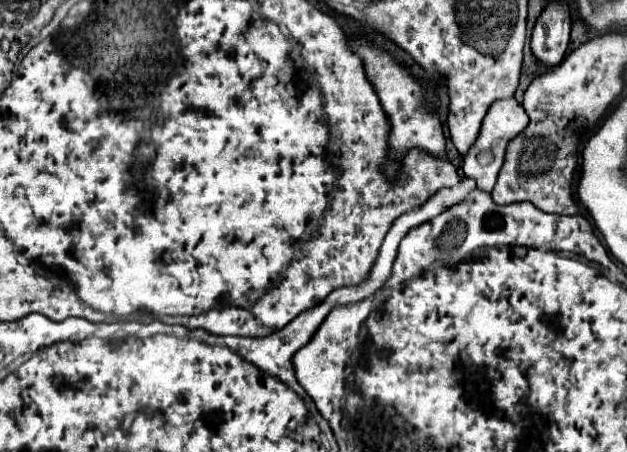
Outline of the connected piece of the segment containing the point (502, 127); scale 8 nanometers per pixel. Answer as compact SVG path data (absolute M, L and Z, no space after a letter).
M498 99L490 105L484 121L482 121L482 127L480 127L480 133L478 133L478 139L474 141L474 145L468 149L466 157L464 157L464 163L462 163L462 169L464 169L464 175L466 177L474 177L476 183L478 183L478 189L482 191L492 191L494 183L496 183L496 177L498 177L498 171L502 167L502 161L504 161L504 149L508 145L508 141L518 135L524 125L528 123L528 115L524 111L524 107L514 99Z

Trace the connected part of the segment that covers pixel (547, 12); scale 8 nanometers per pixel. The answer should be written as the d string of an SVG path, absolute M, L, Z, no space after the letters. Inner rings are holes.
M564 1L548 3L532 31L534 55L550 67L558 65L568 49L570 27L572 27L572 19L568 5Z

